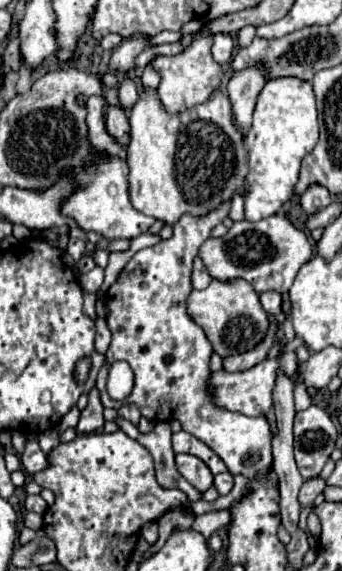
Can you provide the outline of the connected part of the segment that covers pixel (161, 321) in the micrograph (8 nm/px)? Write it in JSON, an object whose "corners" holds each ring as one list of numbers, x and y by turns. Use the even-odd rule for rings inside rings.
{"corners":[[231,202,219,204,205,216,183,214,173,226,175,234,157,246,139,250,119,280,105,294,105,304,109,308,107,326,113,334,113,342,105,354,107,362,127,360,135,372,135,388,129,398,115,402,107,394,107,370,103,366,97,374,97,388,101,392,101,402,105,408,121,408,123,404,135,404,141,416,159,420,179,420,183,430,205,442,229,468,231,474,243,474,255,478,271,468,271,440,269,422,265,418,249,418,239,412,229,412,213,402,197,404,197,384,187,384,181,388,181,372,197,372,197,366,209,366,213,348,201,326,193,322,187,314,187,296,191,294,191,266,199,252,199,246,211,236,211,230,229,216],[135,272,141,272,141,278],[249,454,257,454,259,460,253,466,245,466,243,460]]}

